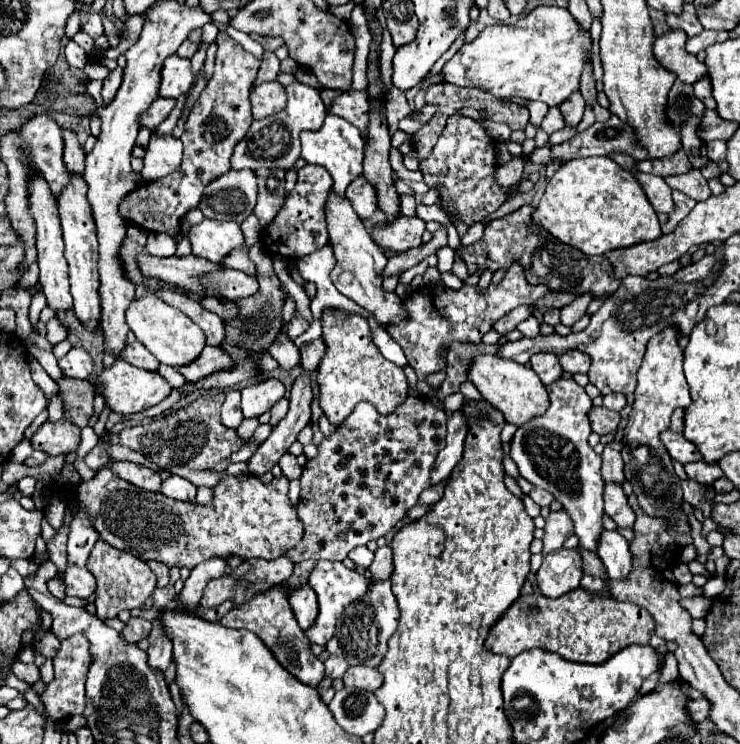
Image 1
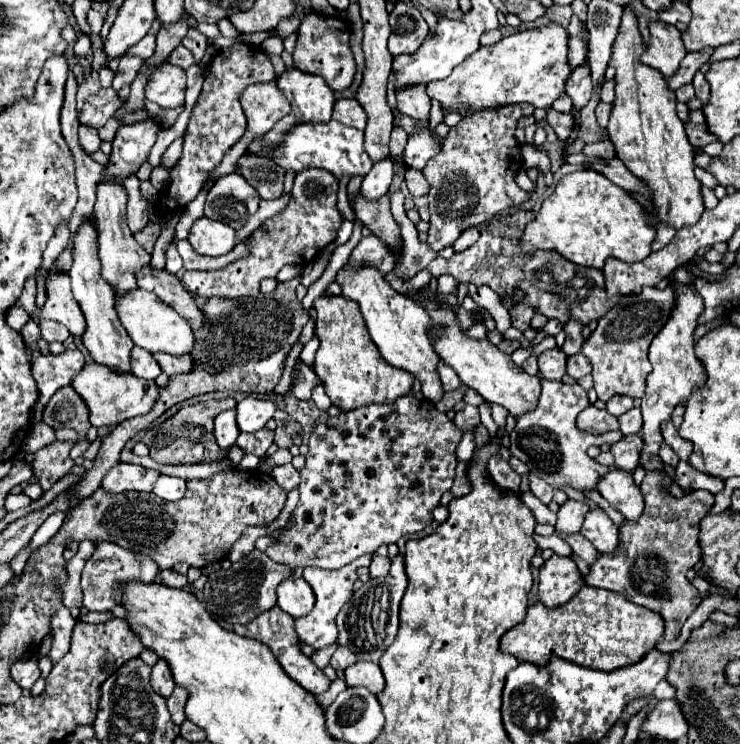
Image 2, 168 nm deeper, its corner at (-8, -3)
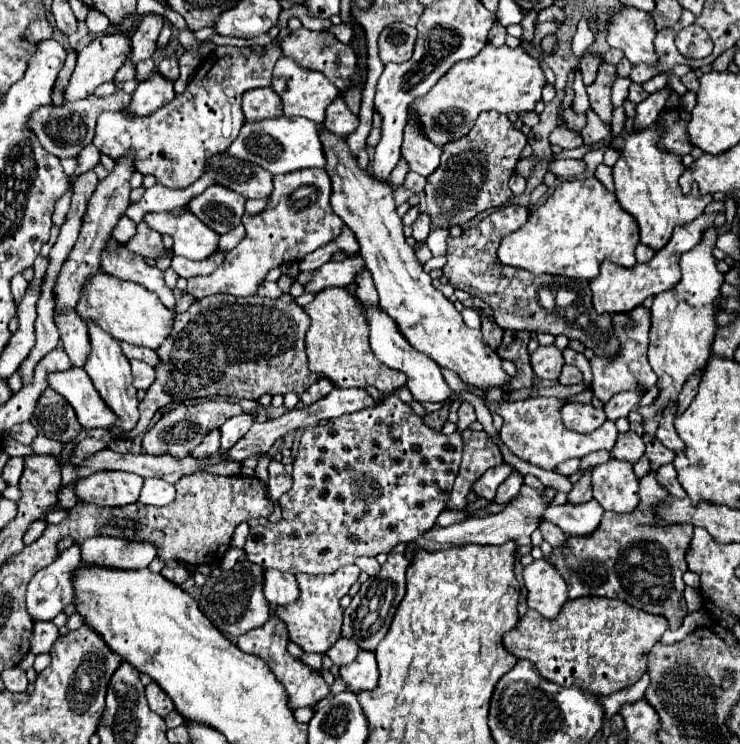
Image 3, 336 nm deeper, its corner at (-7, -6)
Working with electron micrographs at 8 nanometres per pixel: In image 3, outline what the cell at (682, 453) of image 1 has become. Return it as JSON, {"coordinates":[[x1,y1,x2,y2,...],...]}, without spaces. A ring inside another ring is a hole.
{"coordinates":[[669,404,669,406,663,410,663,418,661,418,661,422,659,422,659,428,657,428,655,436,657,436,657,438,661,440,661,444,665,444,669,450,679,452,679,450,683,448,683,440,677,436,675,426,673,426,675,412,677,412,677,404]]}

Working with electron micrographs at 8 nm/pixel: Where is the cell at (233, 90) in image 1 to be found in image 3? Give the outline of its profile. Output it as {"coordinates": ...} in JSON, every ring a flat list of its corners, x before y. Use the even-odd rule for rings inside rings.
{"coordinates":[[277,40,263,46,263,52,255,52,253,48,235,48,235,46,219,46,215,52,211,52,199,70,195,72,193,80,187,84,183,94,177,94,173,102,169,102,165,108,153,112,153,116,147,118,133,118,125,116,123,112,103,112,97,118,95,138,93,146,111,160,121,160,125,156,133,158,133,168,141,172,143,176,151,174,155,180,167,188,187,188,197,178,203,176,205,160,213,154,219,154,227,150,233,140,237,138,241,126,245,124,245,116,241,110,241,94,251,88,265,88,271,86,271,72,281,56,281,46]]}

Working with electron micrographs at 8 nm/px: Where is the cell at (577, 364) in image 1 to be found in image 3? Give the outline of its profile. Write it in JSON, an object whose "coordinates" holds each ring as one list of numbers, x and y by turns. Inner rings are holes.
{"coordinates":[[565,364,563,366,563,372,561,372,561,376,559,376,559,384,563,384,563,386,573,386,573,384,579,384,583,380,583,376,581,376,581,370,579,368,575,368,575,366,571,366,571,364]]}

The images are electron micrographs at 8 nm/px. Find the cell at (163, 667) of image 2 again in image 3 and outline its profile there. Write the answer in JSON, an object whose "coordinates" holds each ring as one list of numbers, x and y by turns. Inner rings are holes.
{"coordinates":[[149,684,145,688,145,696,149,702,149,708,153,708,153,712,157,712,159,716,167,716,171,710,175,710,173,702,169,700,169,696,165,696,165,692,161,692,161,688,157,688,157,684]]}

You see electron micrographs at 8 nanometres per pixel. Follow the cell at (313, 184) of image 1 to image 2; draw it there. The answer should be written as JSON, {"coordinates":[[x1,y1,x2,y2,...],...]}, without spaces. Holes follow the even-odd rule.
{"coordinates":[[306,169,296,175,292,187,292,199,288,207,262,223,250,237,250,257,234,261,218,271,186,271,184,285,192,295,200,297,224,297,224,299,240,299,240,297,256,297,260,293,260,281,264,277,276,277,278,271,286,265,308,265,326,245,330,245,336,237,338,225,342,221,340,211,336,207,338,179,324,169]]}

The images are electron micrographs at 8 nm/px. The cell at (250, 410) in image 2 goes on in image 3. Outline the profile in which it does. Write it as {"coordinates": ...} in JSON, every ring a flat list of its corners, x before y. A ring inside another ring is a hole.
{"coordinates":[[245,412,245,414,241,414,241,416,235,416,233,420,227,420,227,422,219,428,219,432,221,432,219,454,221,454,223,460,225,460,225,452,227,452,239,438,245,436,247,428,249,428,253,422,255,422,255,416,251,416,251,414]]}

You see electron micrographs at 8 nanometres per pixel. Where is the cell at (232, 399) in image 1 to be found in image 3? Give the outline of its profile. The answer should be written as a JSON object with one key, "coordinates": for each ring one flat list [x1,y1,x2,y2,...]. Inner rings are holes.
{"coordinates":[[219,430,209,432,209,436,203,438,203,442,191,452,191,456,197,458,197,460,203,460,203,458,213,456,217,452,217,440,219,440]]}

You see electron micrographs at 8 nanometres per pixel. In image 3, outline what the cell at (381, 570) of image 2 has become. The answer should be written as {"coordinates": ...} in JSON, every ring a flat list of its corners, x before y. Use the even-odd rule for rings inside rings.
{"coordinates":[[357,558,355,564,359,566,361,572,367,572,369,576,375,576,379,572,379,568,381,568,381,564,377,562,377,558]]}

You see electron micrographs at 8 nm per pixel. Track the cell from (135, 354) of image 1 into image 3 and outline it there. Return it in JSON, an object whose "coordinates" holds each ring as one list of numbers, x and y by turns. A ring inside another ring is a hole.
{"coordinates":[[131,360,131,368,133,368,133,372,131,372,131,376,133,376,133,386,135,386,137,390,139,390,139,388,147,390,147,388,153,384,153,380,155,380,155,370,153,370,153,366,149,366,149,364,141,362,141,360]]}

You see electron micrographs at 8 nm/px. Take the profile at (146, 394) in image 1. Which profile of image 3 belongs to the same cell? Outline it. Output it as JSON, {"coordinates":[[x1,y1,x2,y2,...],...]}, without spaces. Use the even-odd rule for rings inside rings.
{"coordinates":[[83,368,53,372,47,376,47,384,73,406,83,428,107,428,113,424,113,412,105,408]]}

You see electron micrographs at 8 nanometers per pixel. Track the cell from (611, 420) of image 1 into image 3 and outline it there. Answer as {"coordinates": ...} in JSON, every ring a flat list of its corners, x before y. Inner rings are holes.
{"coordinates":[[567,402,561,408,561,420,569,430,585,434,585,432,593,432,593,428,599,428,607,418,603,408,595,408,591,404]]}

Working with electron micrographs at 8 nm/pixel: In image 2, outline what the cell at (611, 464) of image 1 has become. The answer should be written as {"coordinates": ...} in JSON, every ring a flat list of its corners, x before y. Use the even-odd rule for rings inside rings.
{"coordinates":[[626,435,618,443,612,445,612,455,614,455,614,465,622,471,632,473,638,467,638,455,642,449,642,439,640,435]]}

